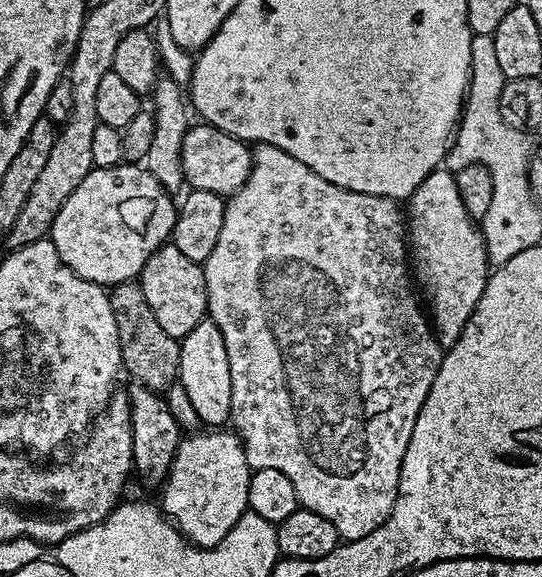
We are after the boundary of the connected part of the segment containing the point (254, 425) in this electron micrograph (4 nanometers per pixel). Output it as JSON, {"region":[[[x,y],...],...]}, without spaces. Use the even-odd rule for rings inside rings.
{"region":[[[257,142],[252,146],[250,176],[244,187],[225,201],[218,244],[214,244],[214,252],[210,252],[208,259],[202,263],[208,293],[207,317],[218,324],[218,332],[222,332],[222,340],[226,340],[226,356],[230,360],[230,422],[235,433],[240,435],[249,466],[253,470],[274,468],[284,473],[290,484],[294,484],[294,492],[298,492],[300,506],[330,520],[344,542],[370,536],[370,532],[374,532],[374,528],[381,526],[390,516],[398,496],[402,460],[406,456],[406,444],[410,444],[410,432],[414,432],[414,420],[418,420],[418,412],[444,359],[444,350],[436,339],[436,332],[410,277],[406,218],[401,207],[399,210],[396,206],[399,205],[395,198],[338,188],[338,184],[322,180],[318,172],[310,172],[302,160],[294,160],[294,156],[282,152],[282,148]]]}

